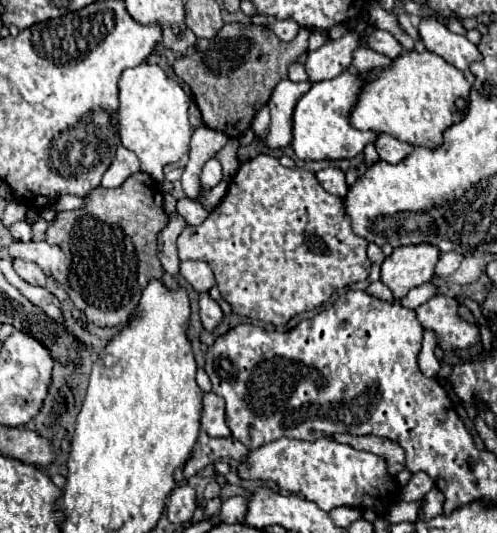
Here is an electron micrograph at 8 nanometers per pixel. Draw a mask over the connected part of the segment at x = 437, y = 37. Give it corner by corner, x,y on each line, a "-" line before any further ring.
423,17
419,23
419,37
427,51
437,53
447,63
465,71
473,61
481,59
477,45
473,45
467,37
451,33
443,23
433,17

